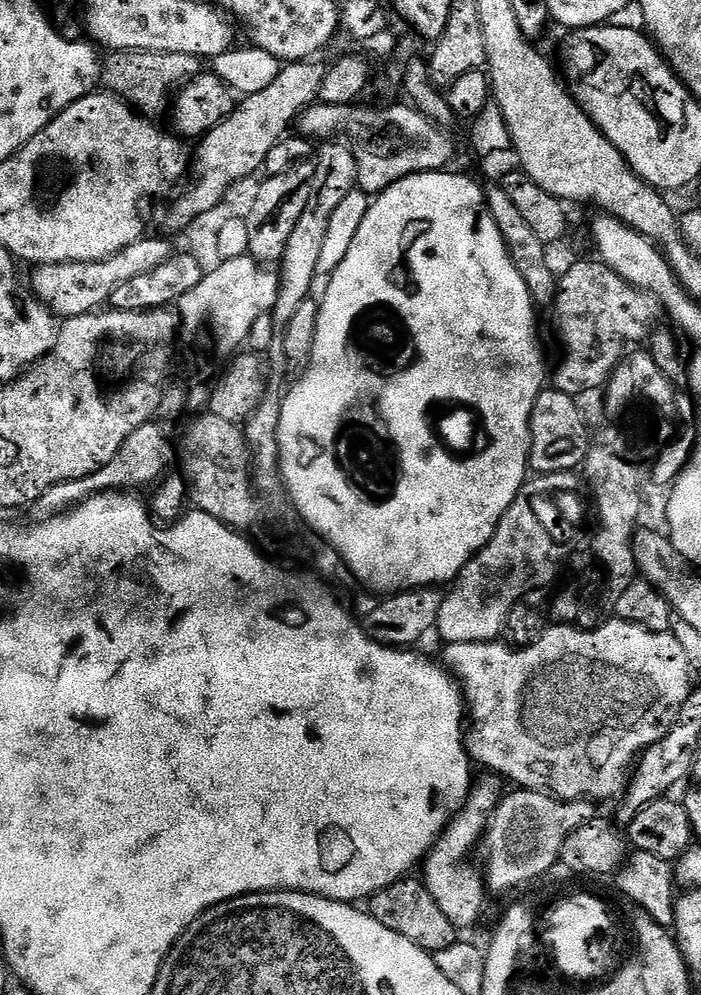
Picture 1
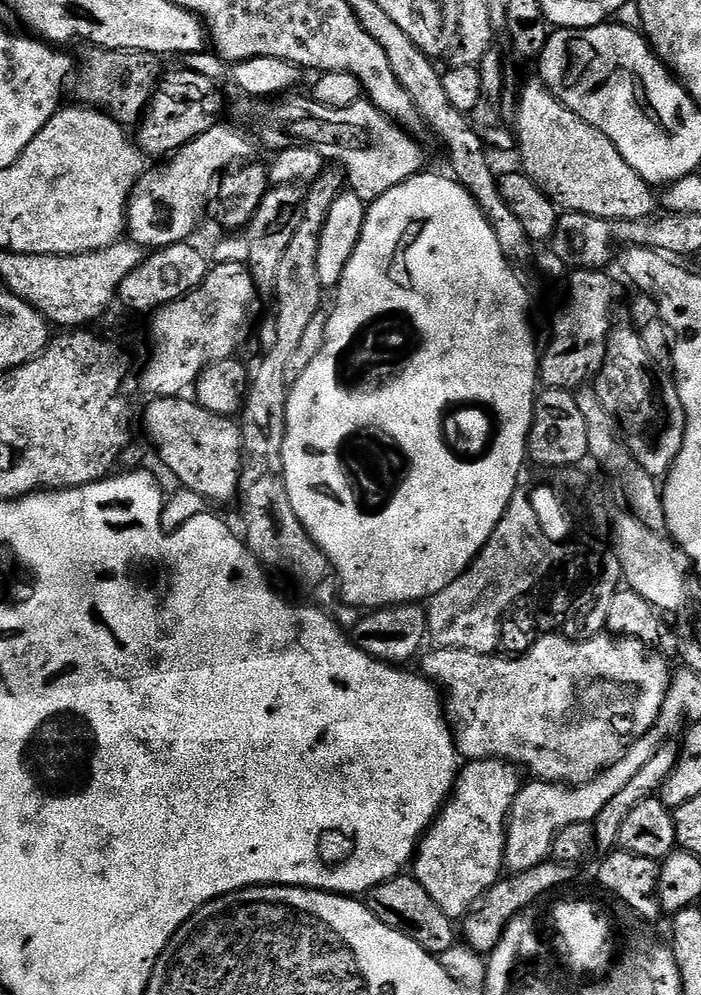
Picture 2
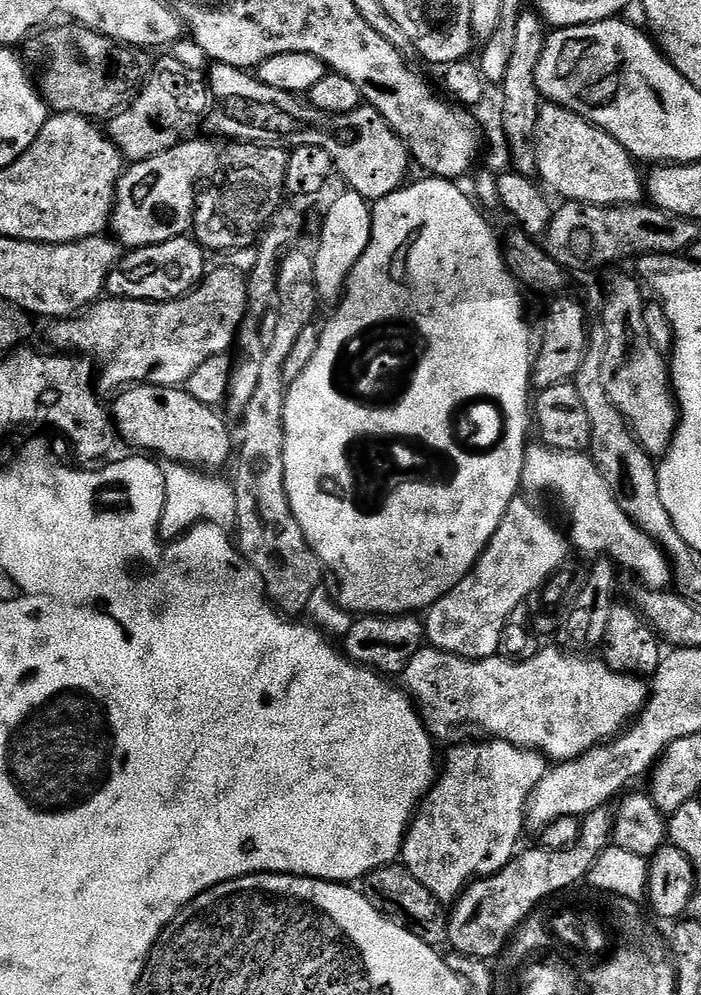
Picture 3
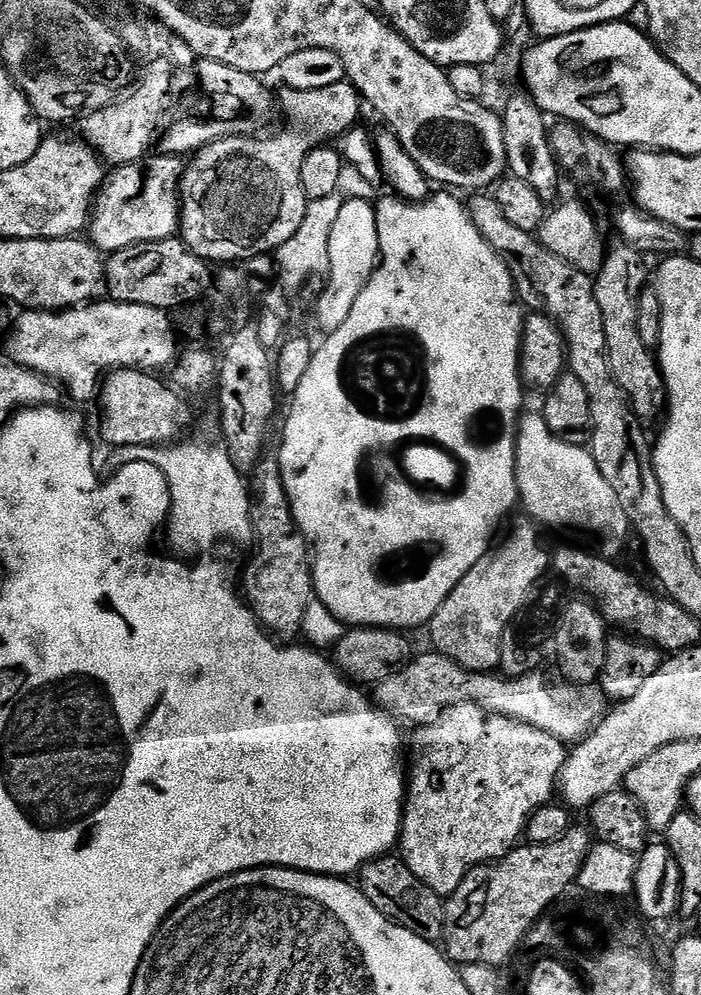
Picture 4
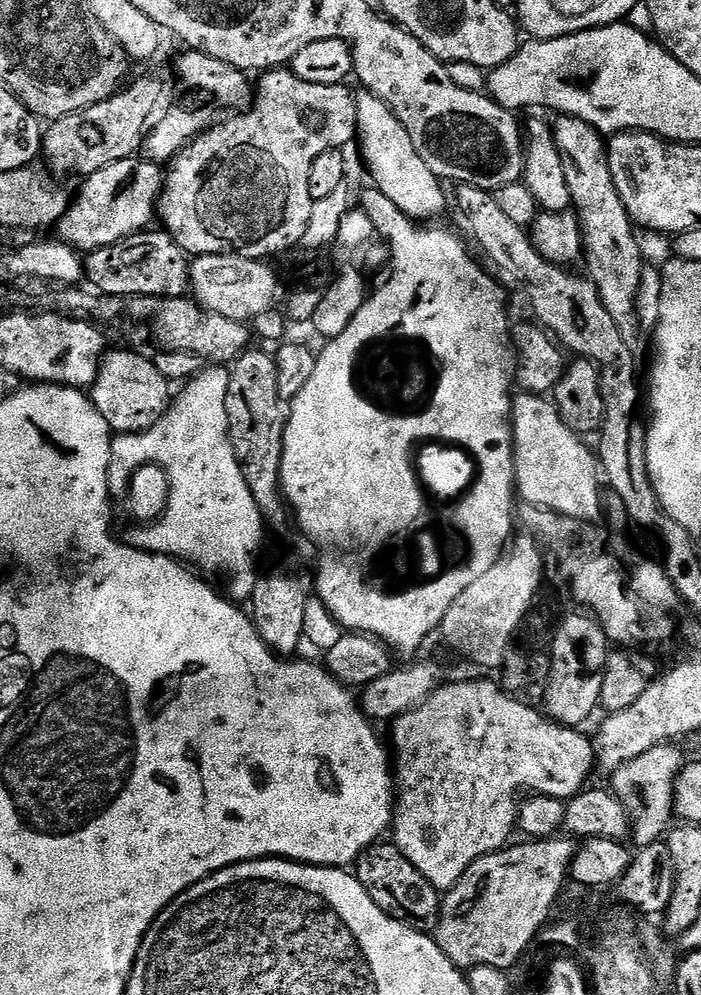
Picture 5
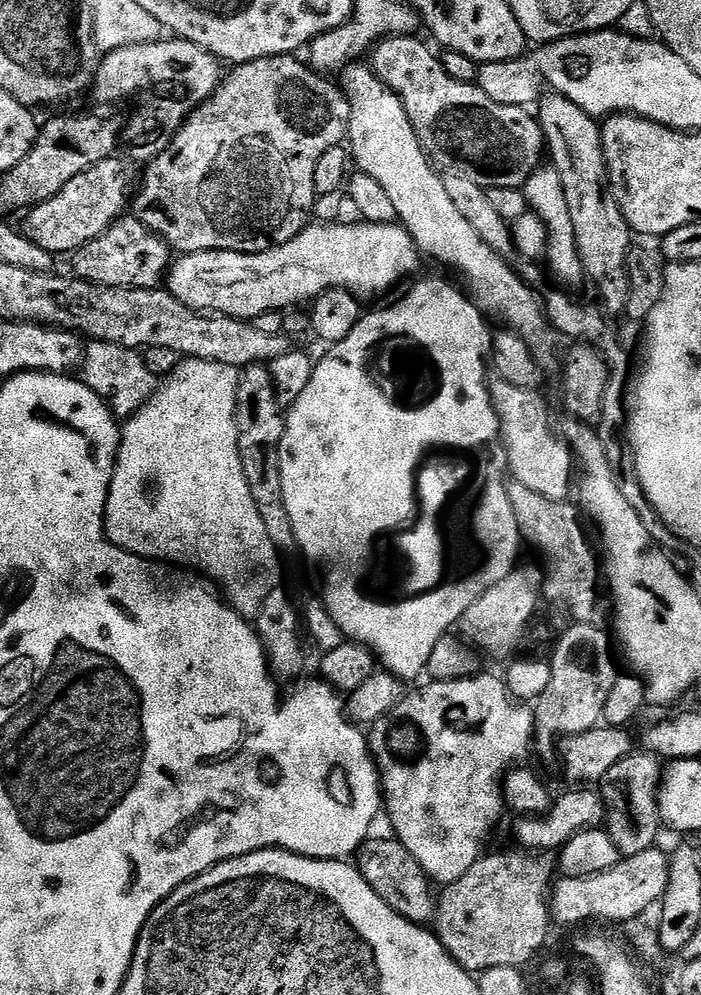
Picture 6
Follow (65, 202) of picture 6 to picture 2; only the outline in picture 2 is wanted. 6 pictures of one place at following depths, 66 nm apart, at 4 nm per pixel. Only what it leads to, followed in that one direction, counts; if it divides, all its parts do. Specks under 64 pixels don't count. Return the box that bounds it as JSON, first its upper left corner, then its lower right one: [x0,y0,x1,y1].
[126,122,254,250]

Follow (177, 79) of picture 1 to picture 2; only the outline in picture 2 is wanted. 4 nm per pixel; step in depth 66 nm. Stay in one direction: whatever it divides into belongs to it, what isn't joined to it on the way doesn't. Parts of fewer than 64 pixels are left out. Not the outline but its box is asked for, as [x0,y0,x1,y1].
[74,46,162,126]

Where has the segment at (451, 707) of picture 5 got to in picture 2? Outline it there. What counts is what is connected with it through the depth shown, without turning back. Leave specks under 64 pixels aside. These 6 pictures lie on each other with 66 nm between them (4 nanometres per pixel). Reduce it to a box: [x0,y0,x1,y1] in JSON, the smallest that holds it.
[414,760,522,922]

